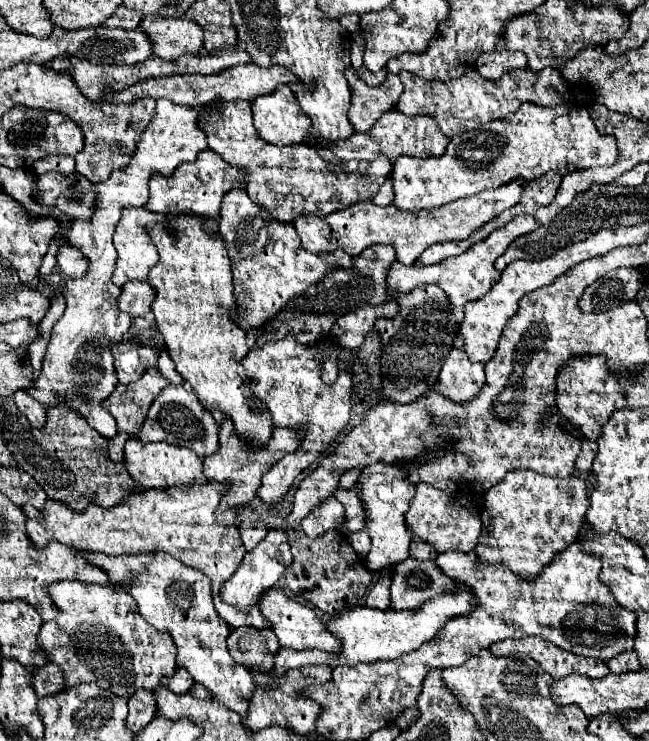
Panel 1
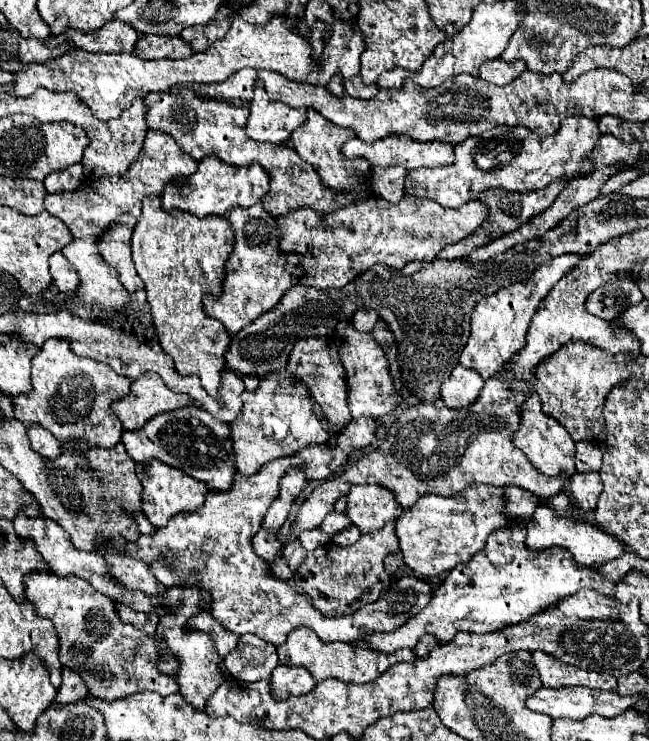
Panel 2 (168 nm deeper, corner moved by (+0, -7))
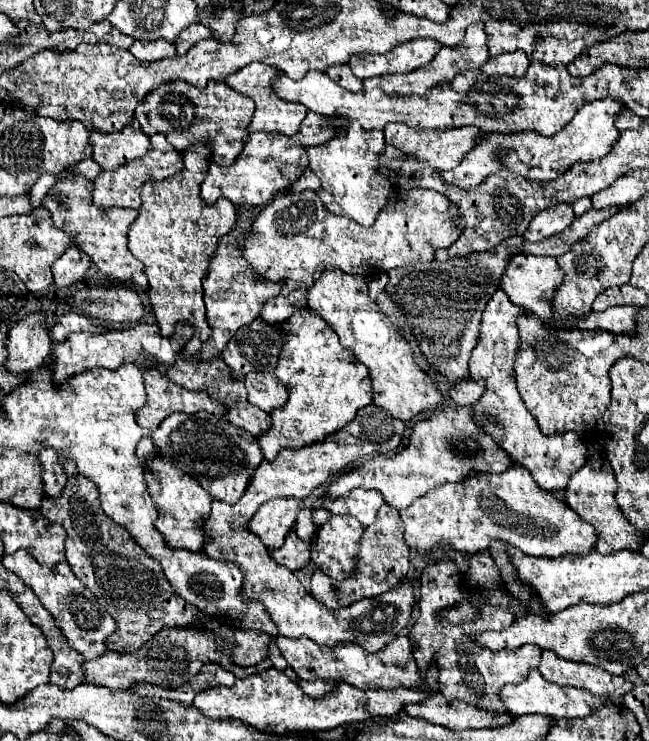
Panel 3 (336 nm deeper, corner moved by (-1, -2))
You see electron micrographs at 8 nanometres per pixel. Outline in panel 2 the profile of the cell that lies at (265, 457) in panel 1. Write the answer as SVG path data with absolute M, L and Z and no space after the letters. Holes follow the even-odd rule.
M309 337L297 341L283 371L263 377L263 387L259 387L259 391L245 391L241 395L241 415L229 423L237 473L251 477L271 459L295 455L309 445L323 445L329 439L329 431L341 431L351 421L345 395L345 371L339 361L335 341L331 337ZM309 397L319 401L329 423L321 423L315 417Z

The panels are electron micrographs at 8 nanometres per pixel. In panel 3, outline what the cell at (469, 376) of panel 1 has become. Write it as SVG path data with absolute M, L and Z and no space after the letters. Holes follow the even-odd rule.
M460 380L452 390L450 390L450 398L460 404L460 406L472 406L480 400L484 392L484 380Z

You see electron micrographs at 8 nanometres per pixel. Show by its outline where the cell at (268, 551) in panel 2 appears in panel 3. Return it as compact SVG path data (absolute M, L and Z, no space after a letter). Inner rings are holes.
M290 532L284 540L284 546L280 550L270 550L270 556L278 564L296 572L296 570L302 570L310 564L310 546L306 542L302 542L296 536L296 532Z

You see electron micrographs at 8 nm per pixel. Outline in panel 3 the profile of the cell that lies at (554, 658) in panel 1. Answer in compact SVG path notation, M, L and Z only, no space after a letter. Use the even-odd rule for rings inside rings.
M542 650L538 670L552 684L560 686L568 684L574 688L588 690L590 694L608 700L610 704L622 704L624 696L632 692L632 682L626 676L612 676L592 664L568 662L552 654L552 650Z

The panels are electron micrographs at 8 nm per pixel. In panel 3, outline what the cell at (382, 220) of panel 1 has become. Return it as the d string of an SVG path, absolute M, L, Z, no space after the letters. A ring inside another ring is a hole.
M424 188L410 190L410 192L394 190L388 200L388 206L378 214L378 220L370 228L360 226L358 222L346 216L332 214L312 190L282 192L268 206L264 206L262 212L256 216L248 238L240 240L240 250L242 250L242 258L262 278L270 282L280 282L296 290L308 290L308 286L316 282L322 270L328 270L328 268L338 268L338 270L344 270L346 274L366 274L372 268L392 270L414 262L432 262L434 252L438 248L452 246L460 236L460 228L456 226L454 220L456 220L454 206L448 206L448 200L440 192L424 190Z

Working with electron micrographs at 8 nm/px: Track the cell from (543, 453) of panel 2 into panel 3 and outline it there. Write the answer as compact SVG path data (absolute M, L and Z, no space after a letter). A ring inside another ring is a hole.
M496 290L486 304L480 324L478 346L472 350L470 358L470 378L484 380L486 390L482 398L472 406L472 418L474 424L484 434L494 438L494 442L512 458L512 462L530 470L530 474L534 476L534 480L542 490L554 492L554 490L564 490L572 472L584 466L584 462L588 460L588 448L576 434L544 436L538 430L532 414L526 410L516 390L516 378L512 366L518 350L516 320L524 311L523 308L508 302L508 296L502 290Z

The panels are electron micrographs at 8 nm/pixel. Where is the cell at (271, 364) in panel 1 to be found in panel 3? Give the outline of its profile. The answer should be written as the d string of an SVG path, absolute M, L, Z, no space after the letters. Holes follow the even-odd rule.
M268 500L248 524L248 530L254 532L268 550L276 550L284 544L286 534L296 522L296 514L300 512L298 500Z

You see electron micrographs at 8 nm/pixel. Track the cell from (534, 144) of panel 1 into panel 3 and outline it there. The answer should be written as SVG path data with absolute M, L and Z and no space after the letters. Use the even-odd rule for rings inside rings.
M604 98L596 100L588 106L582 106L578 114L572 118L560 134L552 138L544 138L532 132L524 134L488 134L486 140L482 140L474 150L470 150L454 170L442 172L444 182L450 186L460 186L460 188L476 188L488 174L494 174L498 170L508 170L514 174L522 174L530 180L552 180L564 174L572 164L576 162L592 162L604 158L614 142L620 136L620 130L614 126L616 116L624 110L626 106L620 100L614 98Z

